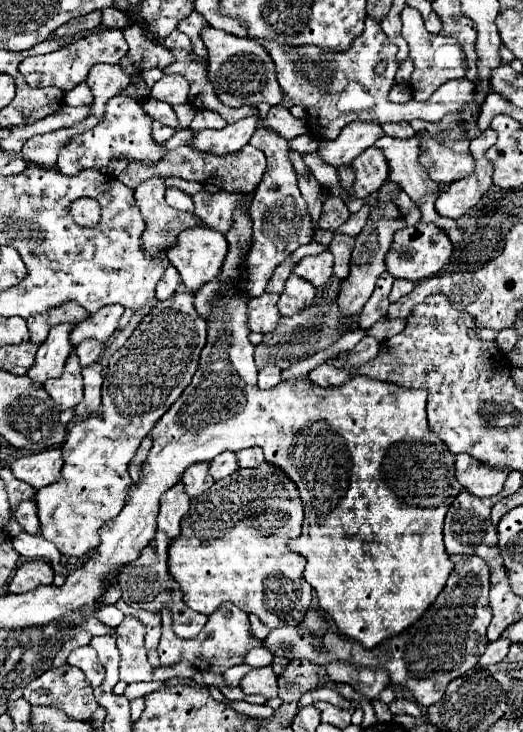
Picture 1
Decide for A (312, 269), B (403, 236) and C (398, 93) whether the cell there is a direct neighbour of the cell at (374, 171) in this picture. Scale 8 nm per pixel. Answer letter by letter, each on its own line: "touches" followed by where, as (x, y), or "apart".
A: apart
B: apart
C: apart

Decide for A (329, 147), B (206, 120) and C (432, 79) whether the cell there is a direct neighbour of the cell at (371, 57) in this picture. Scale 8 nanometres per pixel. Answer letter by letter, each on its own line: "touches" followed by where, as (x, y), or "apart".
A: touches (348, 124)
B: apart
C: touches (438, 87)

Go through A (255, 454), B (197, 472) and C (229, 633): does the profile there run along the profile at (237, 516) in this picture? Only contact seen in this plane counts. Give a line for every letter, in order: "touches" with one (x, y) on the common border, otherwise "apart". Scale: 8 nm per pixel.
A: touches (251, 467)
B: touches (204, 492)
C: touches (233, 604)

